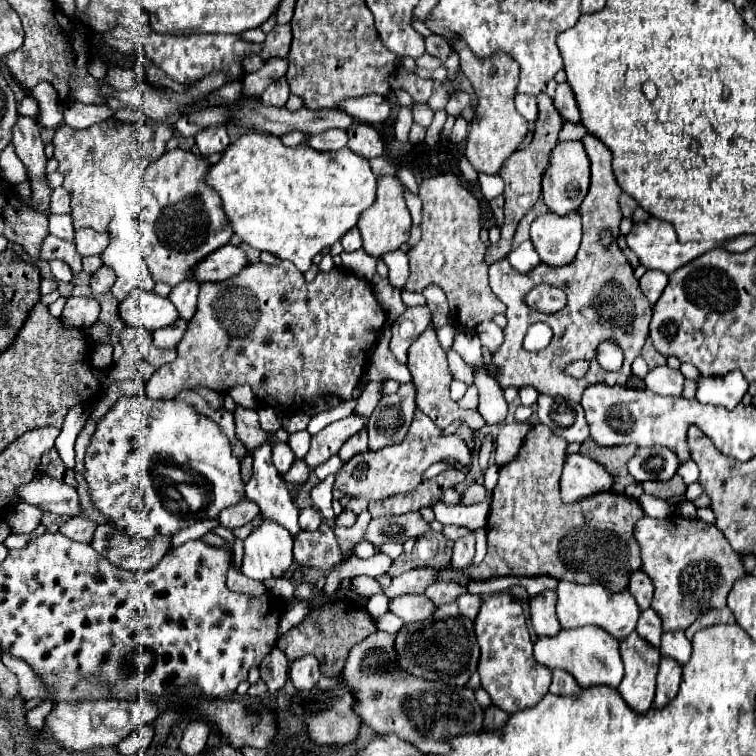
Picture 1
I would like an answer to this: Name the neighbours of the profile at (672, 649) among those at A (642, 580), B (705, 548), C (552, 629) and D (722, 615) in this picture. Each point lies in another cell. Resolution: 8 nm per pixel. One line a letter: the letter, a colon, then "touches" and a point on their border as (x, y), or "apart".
A: apart
B: touches (674, 630)
C: apart
D: touches (686, 635)

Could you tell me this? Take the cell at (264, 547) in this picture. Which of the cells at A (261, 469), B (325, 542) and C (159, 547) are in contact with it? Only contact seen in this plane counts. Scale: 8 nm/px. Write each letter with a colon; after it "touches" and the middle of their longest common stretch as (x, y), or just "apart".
A: touches (282, 526)
B: touches (292, 550)
C: apart

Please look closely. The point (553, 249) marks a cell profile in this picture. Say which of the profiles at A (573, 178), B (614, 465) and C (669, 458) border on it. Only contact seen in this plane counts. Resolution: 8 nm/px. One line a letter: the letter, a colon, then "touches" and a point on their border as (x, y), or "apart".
A: touches (562, 215)
B: apart
C: apart

